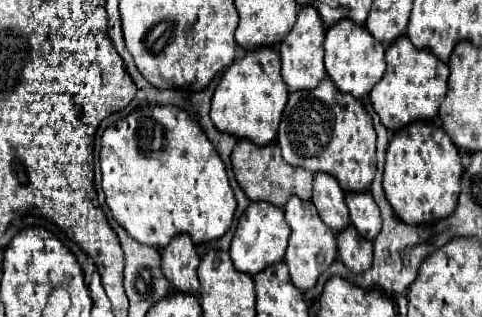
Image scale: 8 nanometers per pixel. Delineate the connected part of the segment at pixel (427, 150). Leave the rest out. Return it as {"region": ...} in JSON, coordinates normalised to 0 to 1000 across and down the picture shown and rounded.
{"region":[[[863,382],[822,413],[801,483],[797,609],[830,697],[846,710],[884,710],[929,685],[950,640],[954,565],[954,483],[917,401]]]}

